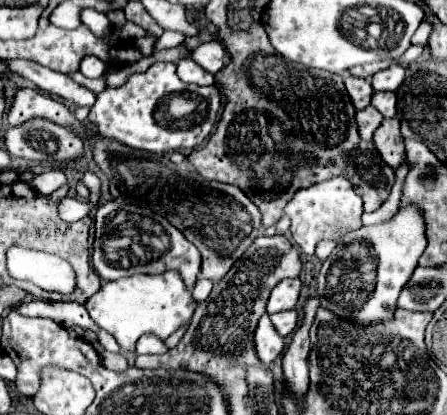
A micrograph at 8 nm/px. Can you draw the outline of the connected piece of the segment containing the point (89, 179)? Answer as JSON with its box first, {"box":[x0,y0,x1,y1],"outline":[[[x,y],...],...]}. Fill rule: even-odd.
{"box":[82,172,102,214],"outline":[[[86,172],[84,176],[82,176],[82,180],[84,180],[84,184],[88,186],[88,190],[90,190],[90,196],[88,196],[88,204],[92,206],[92,214],[94,214],[94,210],[98,208],[98,198],[100,198],[100,188],[102,188],[102,182],[100,182],[100,178],[94,174],[94,172]]]}

